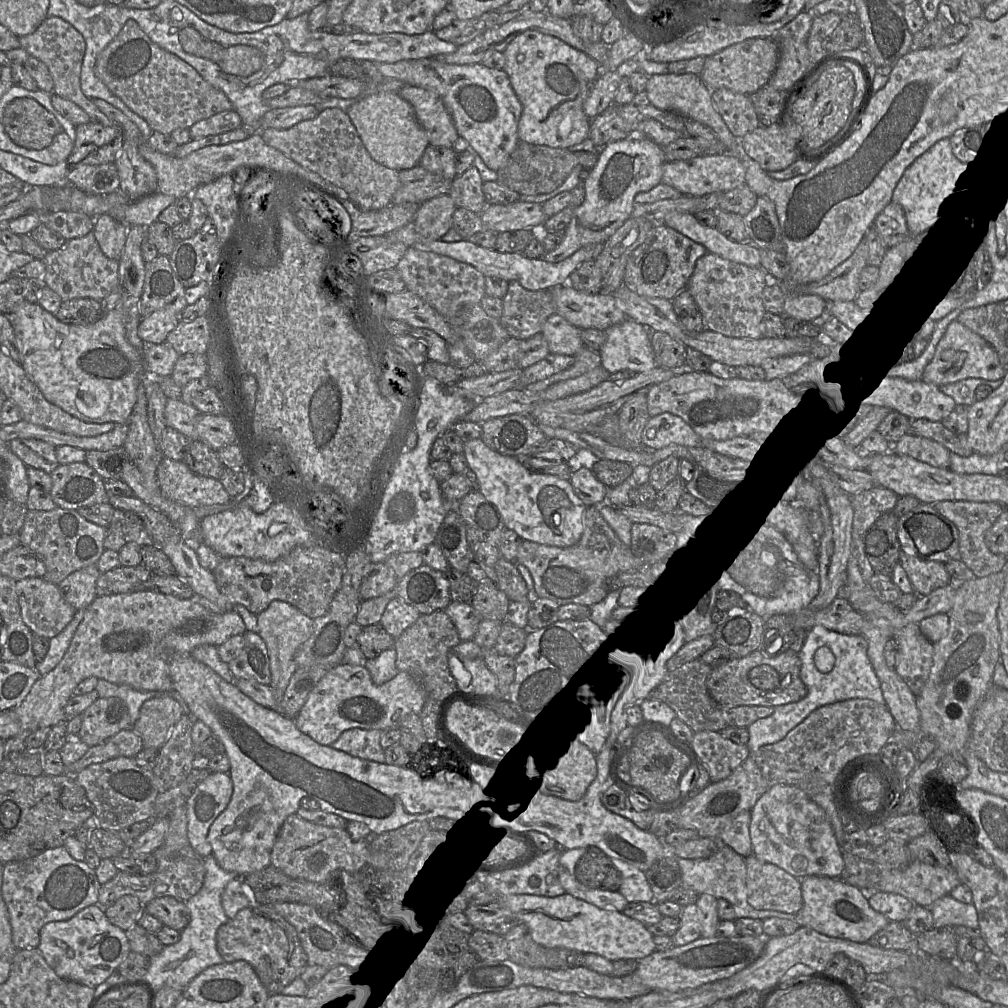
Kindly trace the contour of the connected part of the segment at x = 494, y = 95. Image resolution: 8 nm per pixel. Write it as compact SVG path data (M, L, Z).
M433 58L375 64L385 79L397 79L406 85L436 93L448 110L458 135L468 142L483 163L495 172L505 165L519 142L518 123L522 105L503 69L487 68L481 63L446 64Z

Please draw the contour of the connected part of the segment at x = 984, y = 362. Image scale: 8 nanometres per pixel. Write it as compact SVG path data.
M954 320L941 335L930 363L920 379L937 386L952 384L967 378L989 381L1003 380L1007 370L1001 365L993 347L980 335Z

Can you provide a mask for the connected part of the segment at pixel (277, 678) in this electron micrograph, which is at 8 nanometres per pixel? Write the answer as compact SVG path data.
M273 600L257 615L258 634L266 643L270 661L271 683L277 702L282 701L285 690L297 669L295 653L313 633L313 619L288 602Z

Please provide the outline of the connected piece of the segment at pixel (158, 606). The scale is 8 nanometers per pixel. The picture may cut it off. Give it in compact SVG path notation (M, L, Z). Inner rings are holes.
M151 589L129 593L97 596L85 609L84 617L77 627L71 643L57 666L47 674L39 677L33 684L23 702L15 709L24 733L32 733L39 728L51 728L65 723L64 708L73 696L73 690L89 677L128 685L141 691L174 693L168 664L163 659L163 652L172 650L182 654L191 652L201 645L219 646L234 635L246 632L245 624L234 610L212 612L192 599L178 598Z

